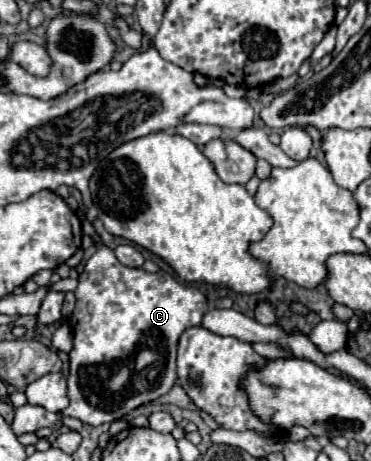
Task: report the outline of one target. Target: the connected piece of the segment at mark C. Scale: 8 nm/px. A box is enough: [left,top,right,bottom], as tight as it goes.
[62,241,208,425]

